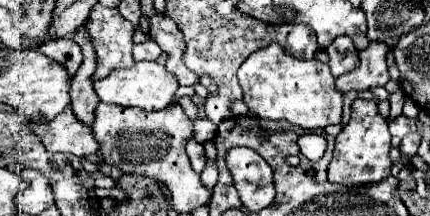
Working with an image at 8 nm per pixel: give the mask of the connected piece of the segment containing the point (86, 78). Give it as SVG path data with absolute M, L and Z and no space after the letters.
M86 23L80 25L80 29L76 29L74 41L80 45L80 49L84 53L84 61L82 61L80 69L76 71L76 75L72 79L72 87L70 87L72 111L84 125L90 127L94 121L94 109L100 103L100 99L92 87L92 73L96 71L96 51L92 49L92 39L88 37Z

